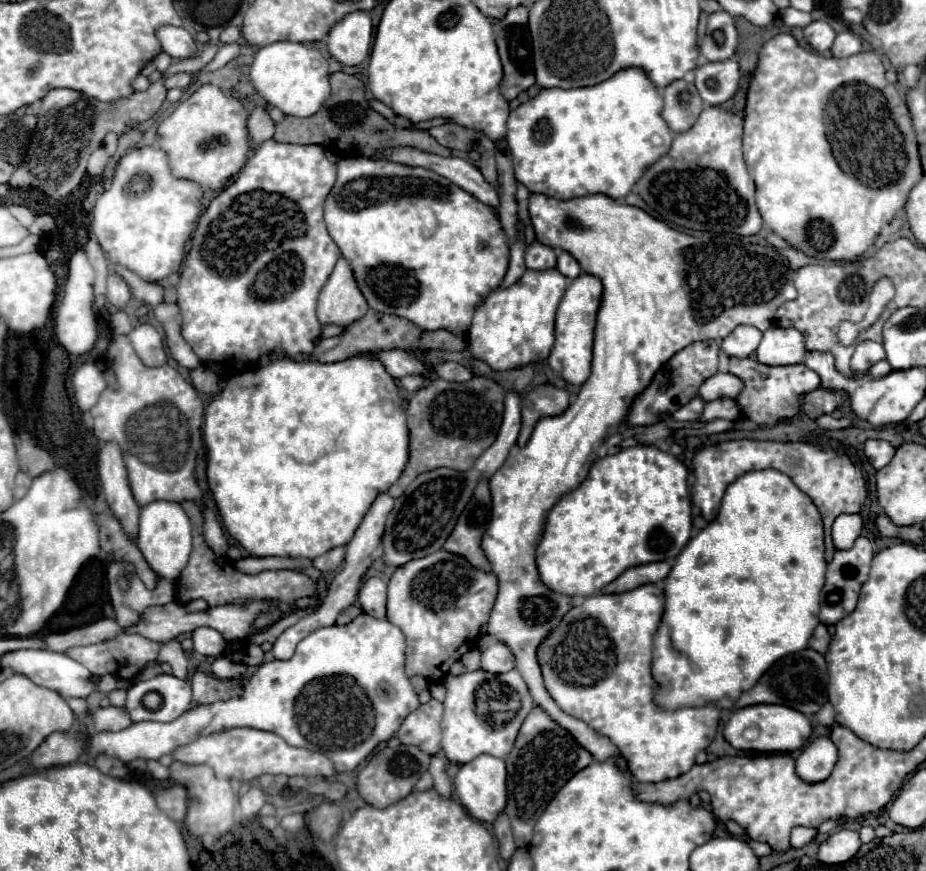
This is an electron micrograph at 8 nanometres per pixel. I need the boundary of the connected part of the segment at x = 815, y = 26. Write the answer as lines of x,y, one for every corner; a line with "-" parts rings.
812,21
804,27
804,37
814,51
828,51
836,39
836,31
826,21

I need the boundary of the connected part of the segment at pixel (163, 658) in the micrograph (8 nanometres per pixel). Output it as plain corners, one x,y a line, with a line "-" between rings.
170,639
170,641
160,643
160,653
156,657
156,663
170,663
174,675
180,679
186,679
188,659
186,659
186,653
184,653
178,639

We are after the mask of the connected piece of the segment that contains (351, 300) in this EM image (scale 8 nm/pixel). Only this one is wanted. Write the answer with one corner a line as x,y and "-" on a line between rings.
344,257
338,259
332,275
318,297
318,321
322,325
340,325
348,327
352,321
358,321
368,311
368,303
358,291
358,285
352,277
352,269

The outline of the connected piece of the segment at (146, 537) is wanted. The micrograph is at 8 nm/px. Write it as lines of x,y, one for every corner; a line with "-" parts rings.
154,501
142,507
136,545
142,551
146,563
156,571
158,577
176,581
176,577
180,577
180,569
184,569
184,565
188,563
188,555
192,551
192,527
180,503

